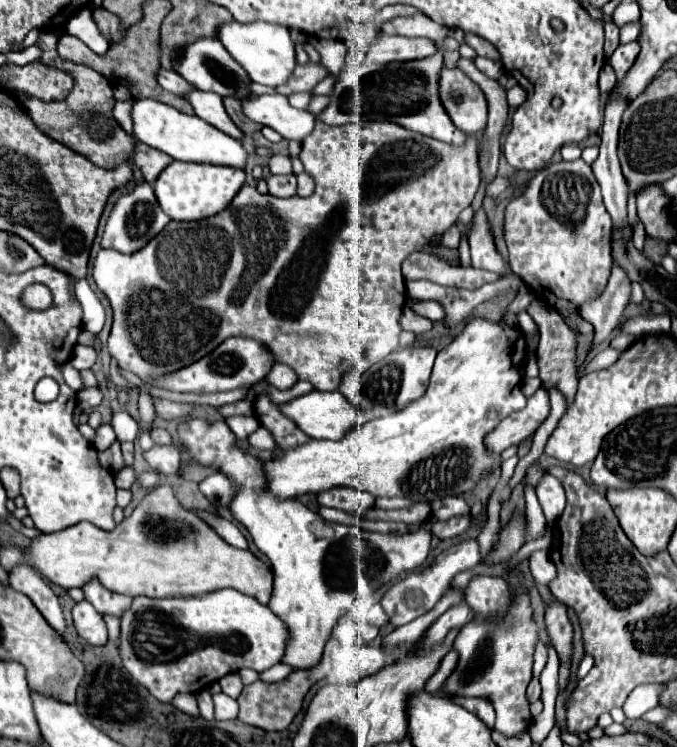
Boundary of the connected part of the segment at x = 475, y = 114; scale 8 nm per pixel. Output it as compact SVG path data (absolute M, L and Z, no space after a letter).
M444 67L438 85L442 107L446 107L454 125L464 133L484 131L488 121L488 105L482 89L458 67Z

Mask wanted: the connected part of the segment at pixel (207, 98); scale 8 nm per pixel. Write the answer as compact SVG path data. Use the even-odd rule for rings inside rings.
M192 89L184 95L184 99L190 101L194 113L204 119L206 123L214 125L216 129L224 131L226 135L234 137L234 139L242 139L242 131L232 123L232 119L228 117L224 105L222 105L222 97L218 93L208 93L208 91L200 91L200 89Z

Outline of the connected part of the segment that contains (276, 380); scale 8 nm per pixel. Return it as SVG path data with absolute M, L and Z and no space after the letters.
M274 365L264 381L268 381L276 389L290 389L298 381L298 375L286 365Z

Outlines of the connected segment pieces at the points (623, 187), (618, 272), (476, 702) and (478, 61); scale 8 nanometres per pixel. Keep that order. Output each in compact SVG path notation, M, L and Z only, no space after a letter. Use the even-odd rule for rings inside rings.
M614 99L604 109L604 125L602 125L602 143L600 143L600 155L592 165L592 171L602 187L602 197L606 211L612 217L614 227L622 227L622 223L628 221L626 205L628 205L628 185L620 171L616 145L618 145L618 127L620 117L628 103L624 99Z
M612 259L612 275L598 299L582 305L582 319L594 325L594 343L602 343L608 335L620 325L622 311L630 303L632 283L626 279L626 271L618 267L618 261Z
M456 699L458 705L468 709L470 713L478 715L488 727L494 727L494 707L486 699Z
M476 57L474 65L478 67L478 71L482 71L490 79L498 79L502 75L502 63L500 61L486 59L486 57Z

